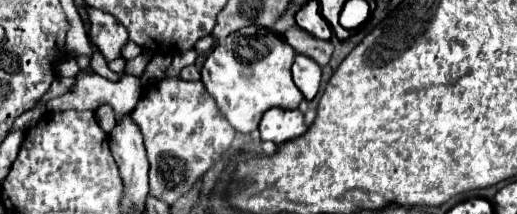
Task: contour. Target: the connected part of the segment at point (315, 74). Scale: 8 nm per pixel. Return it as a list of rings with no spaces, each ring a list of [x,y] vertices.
[[[296,54],[294,64],[292,64],[292,76],[294,76],[294,84],[300,88],[304,98],[312,100],[318,92],[318,86],[320,86],[318,64],[314,64],[314,60],[310,60],[308,56]]]

